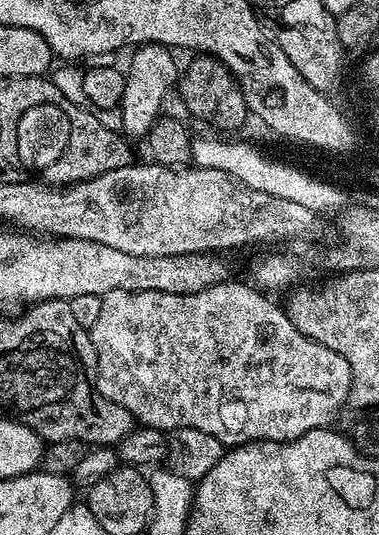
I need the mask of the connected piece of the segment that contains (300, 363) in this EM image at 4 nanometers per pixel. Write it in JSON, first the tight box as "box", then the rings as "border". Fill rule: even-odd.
{"box":[89,280,353,448],"border":[[[226,280],[211,288],[203,288],[203,292],[176,294],[175,292],[155,292],[154,290],[112,290],[101,295],[99,317],[89,330],[89,338],[95,348],[97,357],[97,390],[107,400],[127,408],[131,416],[142,427],[149,427],[164,432],[179,428],[195,428],[199,432],[207,432],[207,436],[215,436],[226,448],[244,446],[246,442],[290,442],[293,438],[303,436],[312,430],[328,427],[329,422],[349,401],[349,389],[353,383],[351,368],[339,352],[311,340],[299,328],[295,328],[288,313],[272,302],[252,285],[244,286],[241,282]]]}

